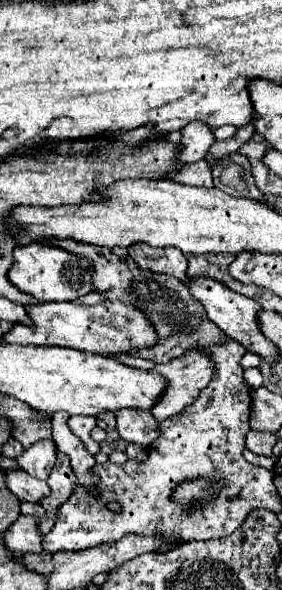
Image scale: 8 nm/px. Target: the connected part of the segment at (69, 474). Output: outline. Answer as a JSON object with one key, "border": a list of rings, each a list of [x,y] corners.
{"border":[[[57,452],[57,462],[49,474],[49,494],[45,498],[41,498],[41,506],[45,508],[45,518],[39,520],[39,534],[45,536],[53,524],[55,524],[55,516],[57,516],[57,510],[61,508],[63,502],[69,500],[69,496],[73,494],[75,490],[75,484],[77,484],[77,478],[69,466],[69,456],[65,456],[63,452]]]}

